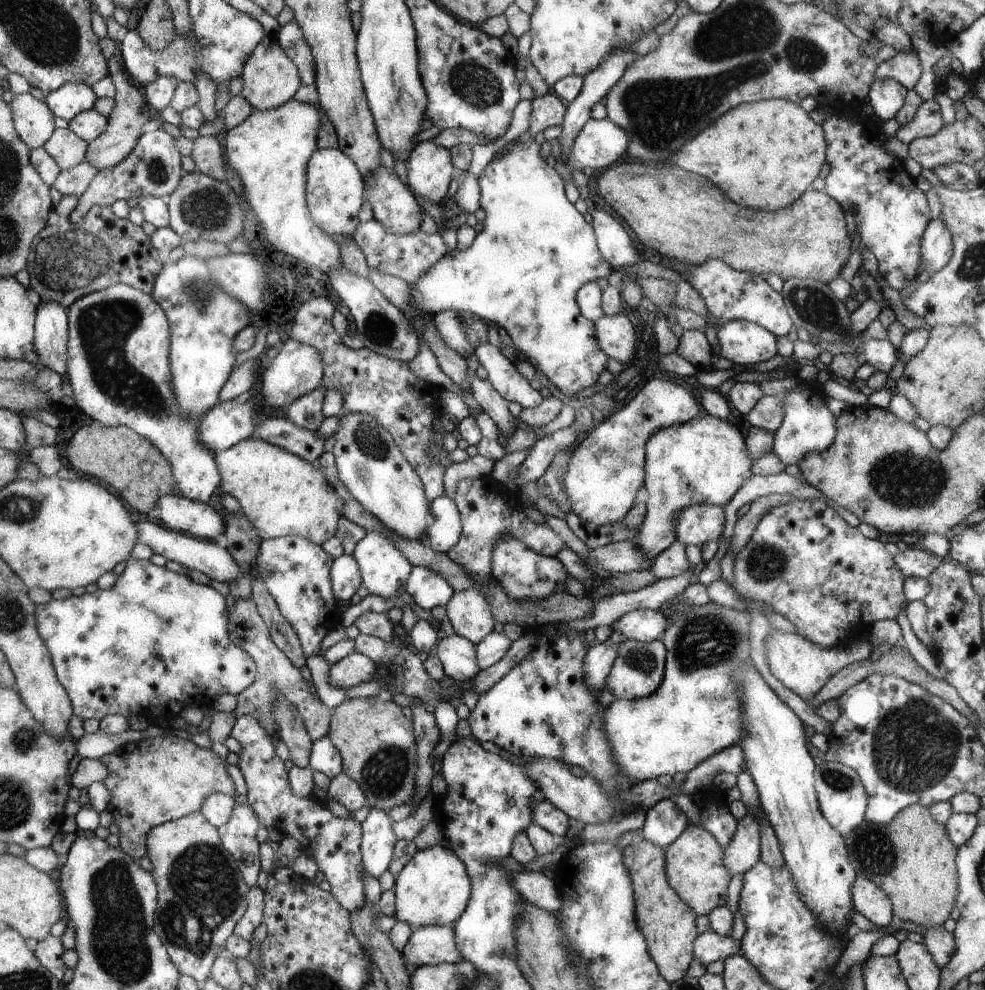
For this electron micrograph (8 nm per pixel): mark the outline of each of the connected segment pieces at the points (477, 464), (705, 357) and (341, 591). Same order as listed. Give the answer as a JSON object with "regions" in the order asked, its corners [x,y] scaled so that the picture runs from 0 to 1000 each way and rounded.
{"regions":[[[[488,459],[477,462],[468,468],[459,468],[455,471],[455,493],[452,500],[460,503],[465,487],[473,483],[487,483],[496,481],[504,466]]],[[[695,333],[685,356],[688,357],[688,360],[692,360],[694,364],[701,366],[703,370],[706,370],[708,375],[725,374],[721,369],[724,356],[714,335]]],[[[347,561],[340,564],[336,570],[336,593],[343,608],[355,608],[361,596],[368,590],[368,583],[361,565],[358,561]]]]}

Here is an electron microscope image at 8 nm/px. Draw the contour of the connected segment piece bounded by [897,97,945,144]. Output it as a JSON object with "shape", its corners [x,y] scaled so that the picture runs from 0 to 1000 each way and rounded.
{"shape":[[[948,98],[937,102],[932,108],[929,118],[911,131],[911,138],[923,145],[929,139],[949,136],[958,127],[954,106]]]}

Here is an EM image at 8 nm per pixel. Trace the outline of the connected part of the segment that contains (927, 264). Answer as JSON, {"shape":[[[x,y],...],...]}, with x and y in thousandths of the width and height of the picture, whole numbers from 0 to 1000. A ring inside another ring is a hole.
{"shape":[[[953,217],[937,237],[937,273],[950,275],[962,267],[968,256],[968,238]]]}

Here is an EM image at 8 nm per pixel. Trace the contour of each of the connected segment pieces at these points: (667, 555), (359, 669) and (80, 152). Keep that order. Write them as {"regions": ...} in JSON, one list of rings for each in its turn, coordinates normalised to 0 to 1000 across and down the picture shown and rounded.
{"regions":[[[[686,544],[676,557],[665,562],[660,576],[668,585],[681,585],[695,579],[702,574],[695,554],[696,551]]],[[[355,660],[336,673],[334,684],[338,693],[354,696],[376,689],[383,681],[383,671],[368,660]]],[[[56,130],[44,151],[59,165],[62,173],[71,172],[88,160],[90,144],[79,139],[71,130]]]]}

